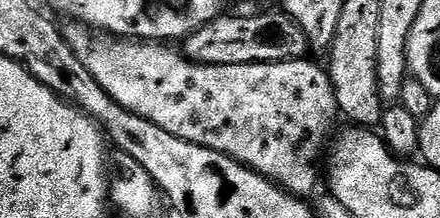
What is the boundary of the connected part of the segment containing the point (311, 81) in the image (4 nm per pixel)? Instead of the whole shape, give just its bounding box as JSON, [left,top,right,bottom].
[61,20,341,198]

